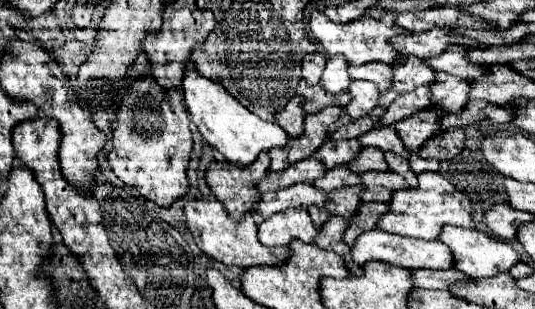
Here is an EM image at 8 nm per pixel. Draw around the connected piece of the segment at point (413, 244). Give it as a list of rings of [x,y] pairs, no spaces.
[[[370,230],[358,236],[352,246],[352,258],[356,264],[366,264],[370,260],[380,260],[386,264],[394,264],[400,268],[430,268],[430,270],[448,270],[454,266],[454,254],[444,242],[424,242],[420,238],[400,238],[398,234],[388,234],[384,230]]]

